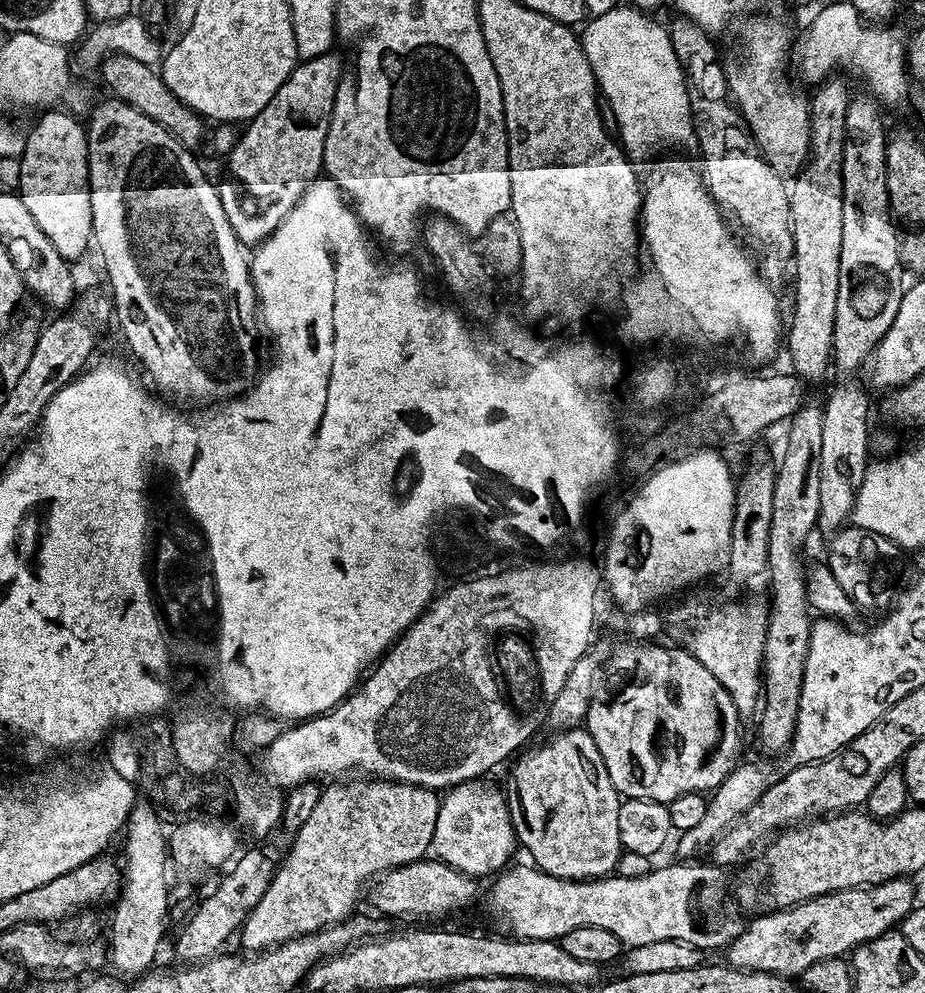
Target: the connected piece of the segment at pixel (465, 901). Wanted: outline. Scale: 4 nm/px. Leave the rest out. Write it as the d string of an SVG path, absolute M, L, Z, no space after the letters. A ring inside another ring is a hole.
M425 858L412 864L403 864L400 868L391 868L375 884L372 904L378 911L388 916L417 916L420 922L440 922L443 916L459 908L468 908L475 902L478 880L475 876L459 872L439 858Z

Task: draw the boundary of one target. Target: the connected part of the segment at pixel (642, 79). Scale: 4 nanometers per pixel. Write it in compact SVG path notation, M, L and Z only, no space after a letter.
M617 6L582 28L584 53L606 104L608 99L607 107L616 116L619 143L625 153L636 152L637 161L659 148L680 148L694 140L683 68L671 45L669 29L652 24L651 18L636 7Z

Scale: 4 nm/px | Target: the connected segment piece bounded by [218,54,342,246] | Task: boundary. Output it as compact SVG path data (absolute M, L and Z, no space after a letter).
M336 54L300 60L296 69L282 82L278 94L254 117L247 121L245 132L239 133L237 142L226 157L228 169L224 181L219 181L218 191L222 210L230 218L234 234L245 246L259 246L272 235L274 229L294 210L308 185L321 175L324 167L326 134L330 130L330 118L336 101L336 87L340 84L342 64Z

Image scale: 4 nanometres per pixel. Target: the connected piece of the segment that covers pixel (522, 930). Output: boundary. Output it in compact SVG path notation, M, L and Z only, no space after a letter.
M525 862L517 868L509 867L495 877L496 885L488 892L488 908L493 918L505 928L501 929L517 940L559 941L561 936L570 934L570 930L578 930L578 926L602 926L602 930L610 930L610 934L614 934L614 938L618 938L621 945L628 948L646 946L646 942L673 940L690 942L705 950L723 949L734 938L738 938L745 925L730 895L729 873L711 862L676 863L680 864L668 864L665 868L653 867L652 871L641 877L626 878L609 874L595 880L563 880Z

